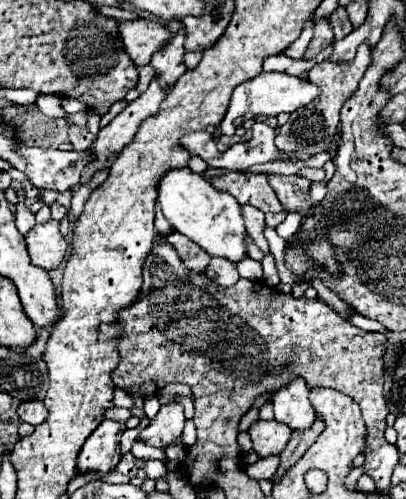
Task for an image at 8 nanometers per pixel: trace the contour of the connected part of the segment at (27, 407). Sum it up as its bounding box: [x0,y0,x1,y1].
[18,401,48,425]

